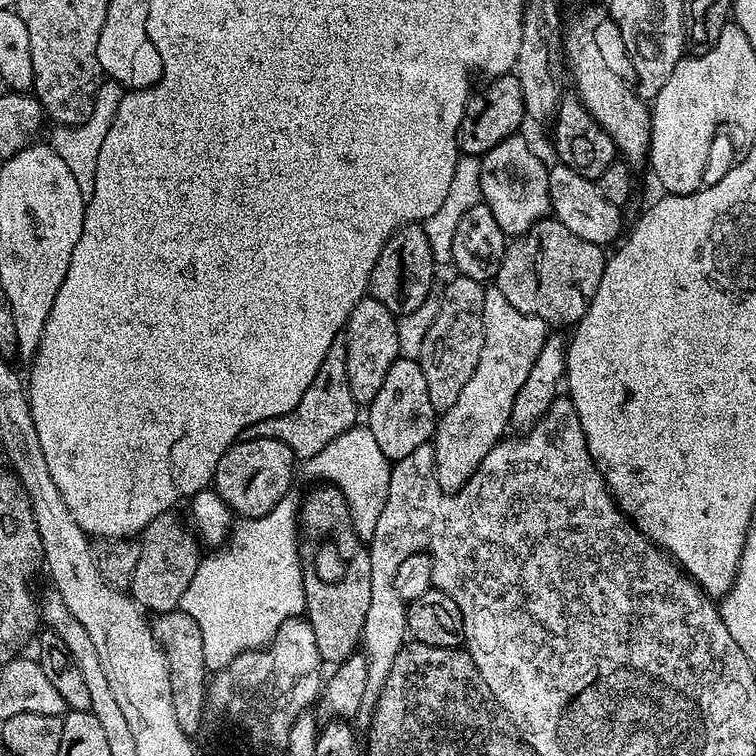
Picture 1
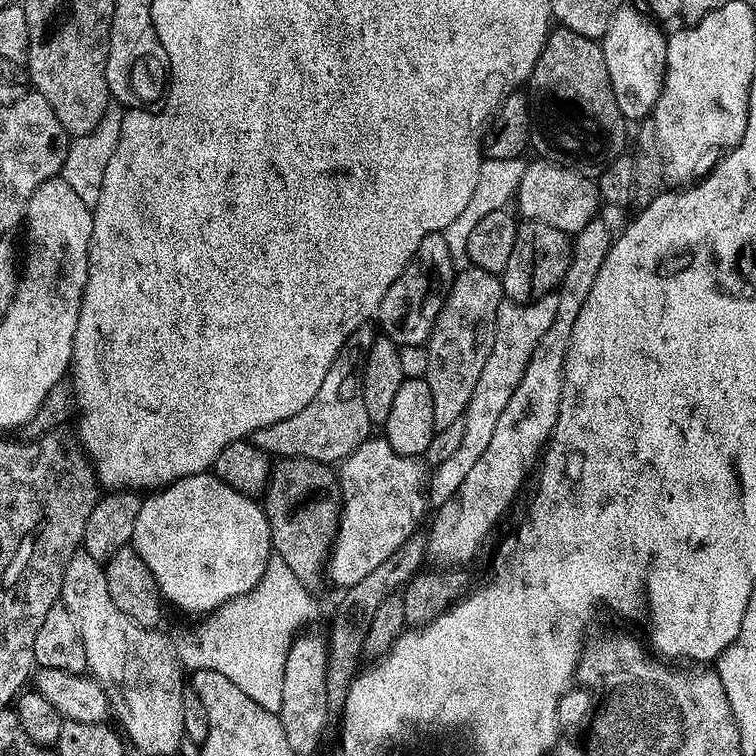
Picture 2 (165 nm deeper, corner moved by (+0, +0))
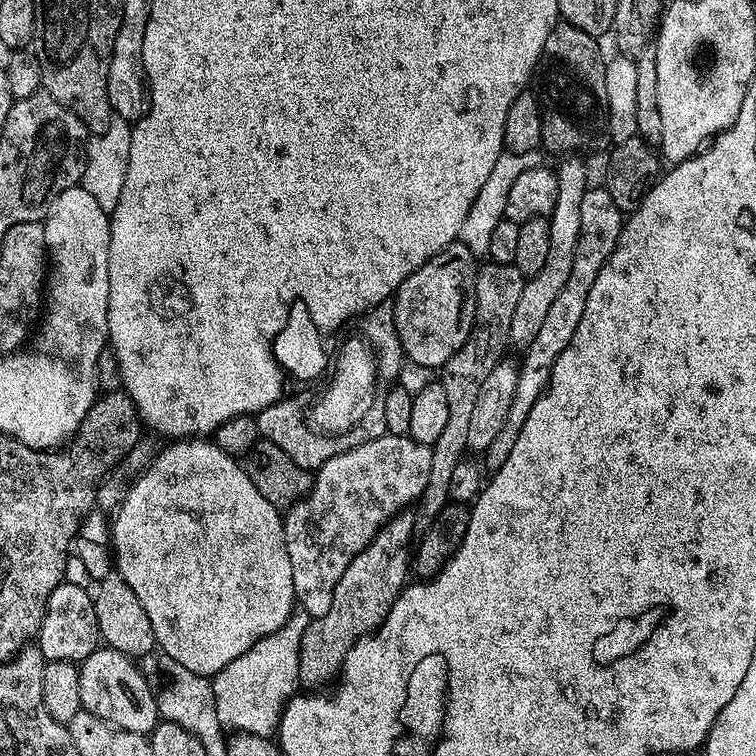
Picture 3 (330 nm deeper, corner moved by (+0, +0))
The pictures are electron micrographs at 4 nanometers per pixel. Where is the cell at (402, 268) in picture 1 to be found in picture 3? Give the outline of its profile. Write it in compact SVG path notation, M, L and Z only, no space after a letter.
M459 242L446 246L434 258L430 258L402 286L394 297L394 322L398 322L398 338L402 338L404 355L419 365L432 367L435 370L443 368L444 363L466 342L472 329L476 313L476 269L478 257L470 254L466 246Z

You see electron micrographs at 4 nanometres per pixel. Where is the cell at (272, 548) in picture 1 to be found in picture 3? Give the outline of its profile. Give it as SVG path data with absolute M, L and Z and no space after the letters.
M293 611L283 626L266 638L254 642L250 650L234 658L234 662L230 662L211 677L214 698L218 706L218 722L225 729L265 737L271 737L279 729L284 706L297 695L300 684L300 643L310 619L307 611L300 611Z

